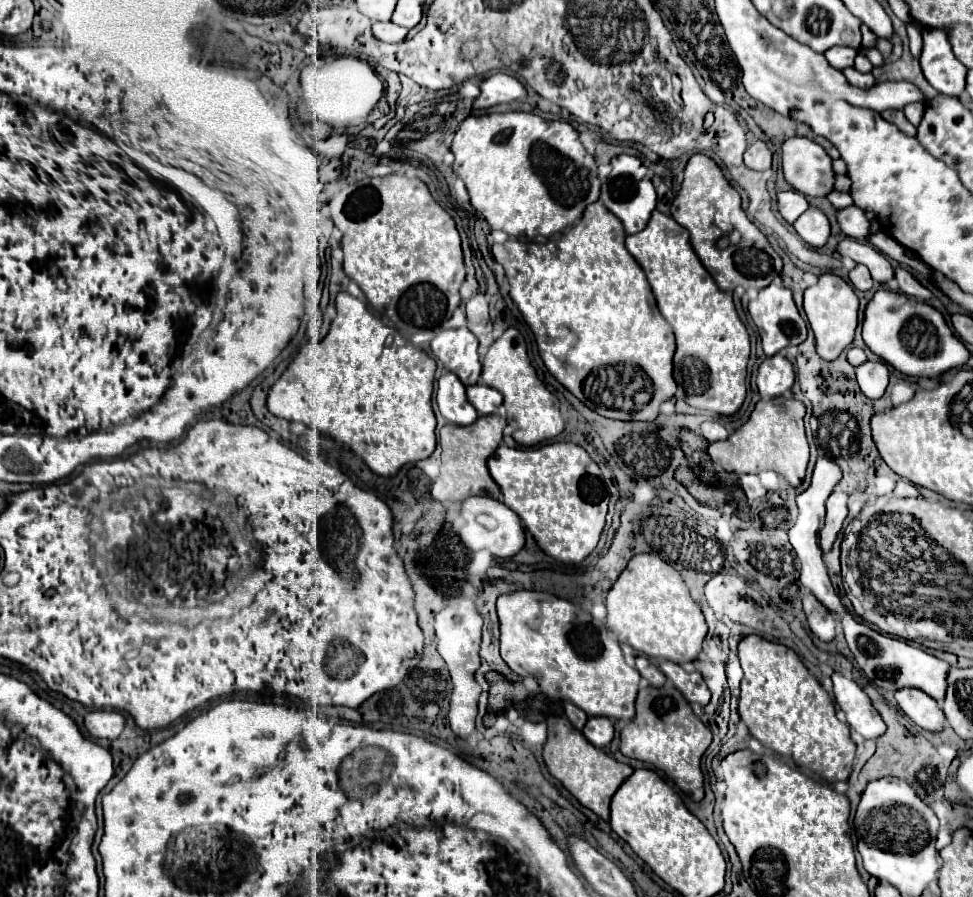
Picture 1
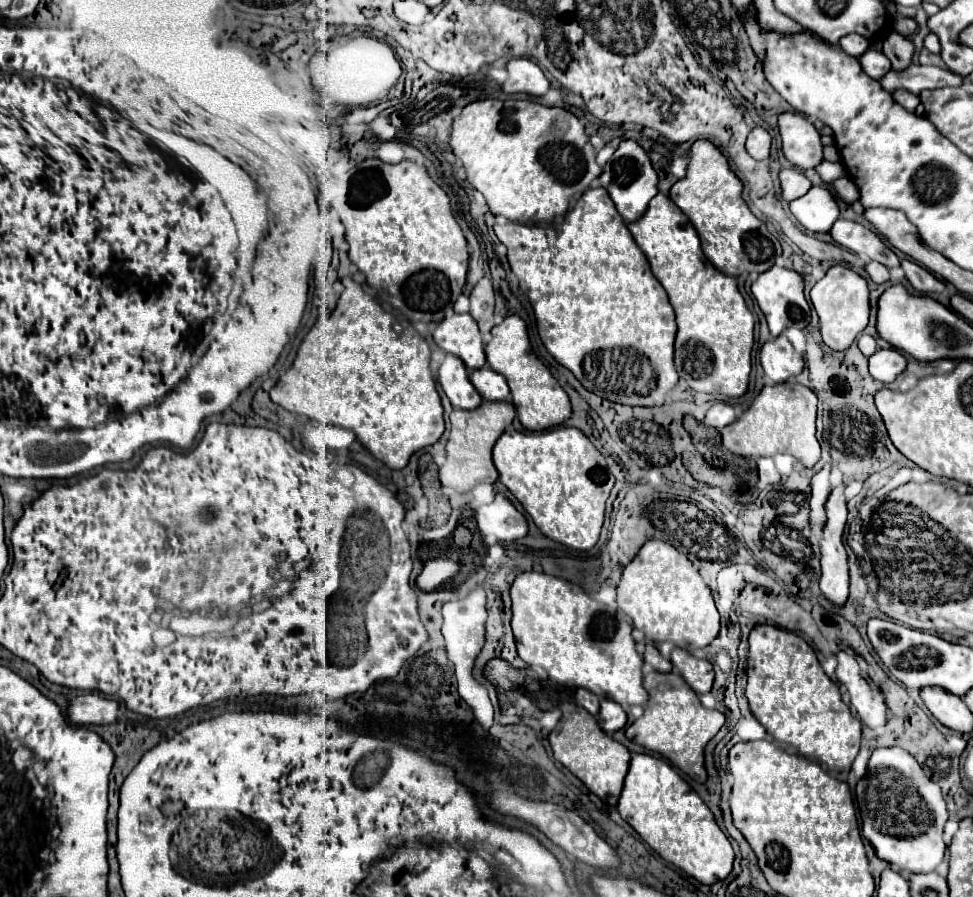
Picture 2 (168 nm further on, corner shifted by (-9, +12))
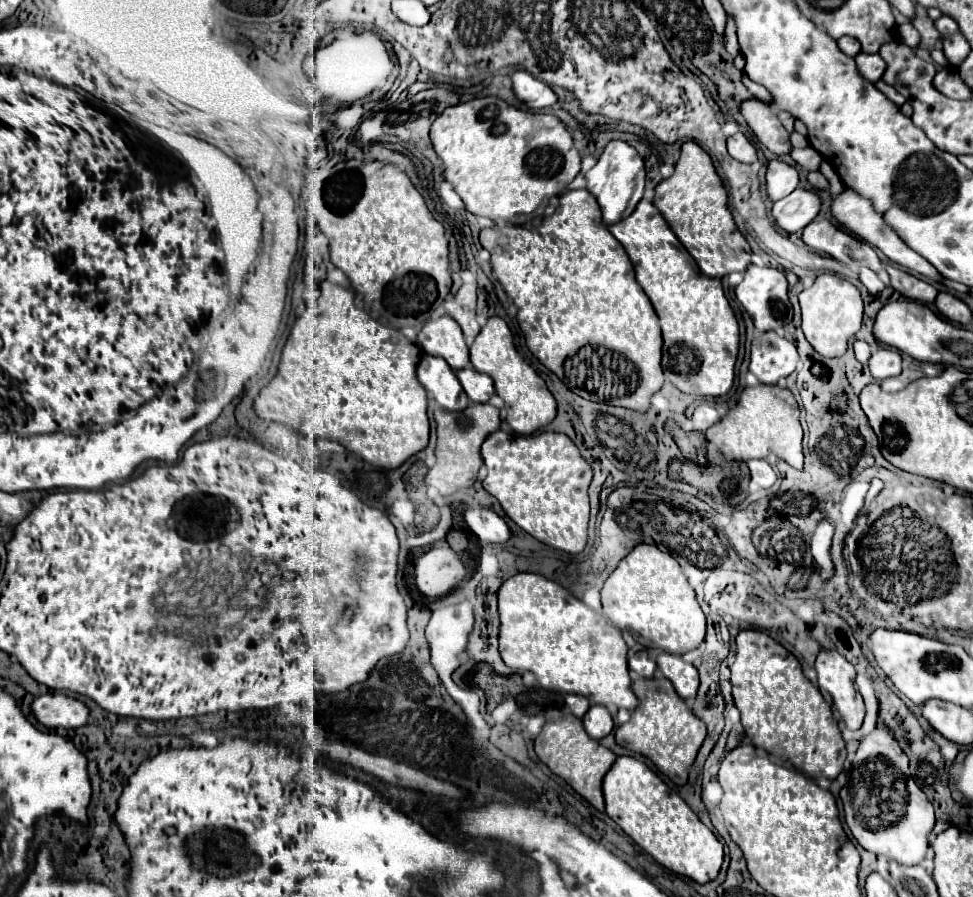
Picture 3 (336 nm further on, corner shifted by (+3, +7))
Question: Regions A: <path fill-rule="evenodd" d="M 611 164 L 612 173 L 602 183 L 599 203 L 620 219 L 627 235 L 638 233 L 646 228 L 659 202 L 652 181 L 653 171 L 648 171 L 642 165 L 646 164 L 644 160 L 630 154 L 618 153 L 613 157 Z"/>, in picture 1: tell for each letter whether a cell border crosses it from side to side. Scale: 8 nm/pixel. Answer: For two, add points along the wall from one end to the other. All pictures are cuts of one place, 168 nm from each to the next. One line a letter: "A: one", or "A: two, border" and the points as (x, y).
A: one

